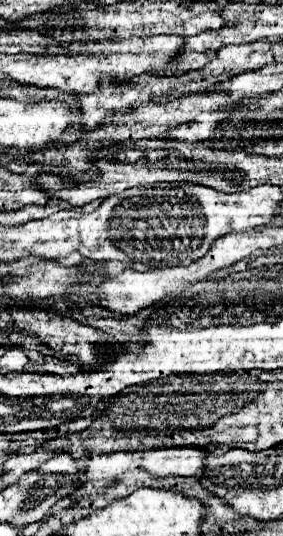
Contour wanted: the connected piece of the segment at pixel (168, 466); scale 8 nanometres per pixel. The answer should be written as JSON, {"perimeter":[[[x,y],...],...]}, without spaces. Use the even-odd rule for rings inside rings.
{"perimeter":[[[197,446],[147,450],[141,468],[155,476],[201,476],[203,462],[207,462],[209,456],[205,448]]]}

